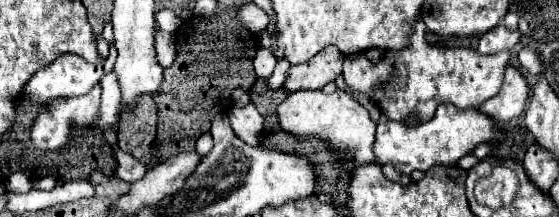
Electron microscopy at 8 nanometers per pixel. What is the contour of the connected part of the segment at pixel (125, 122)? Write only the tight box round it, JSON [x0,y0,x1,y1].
[118,94,158,168]

